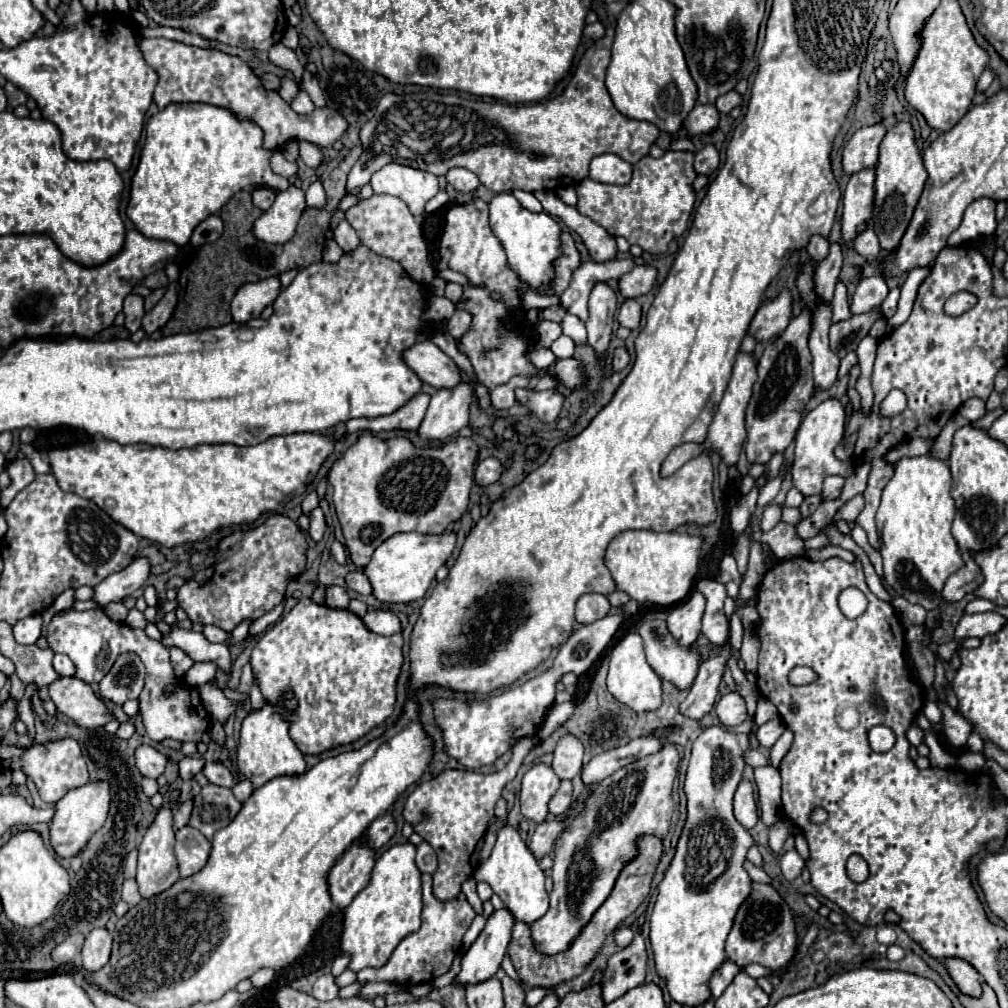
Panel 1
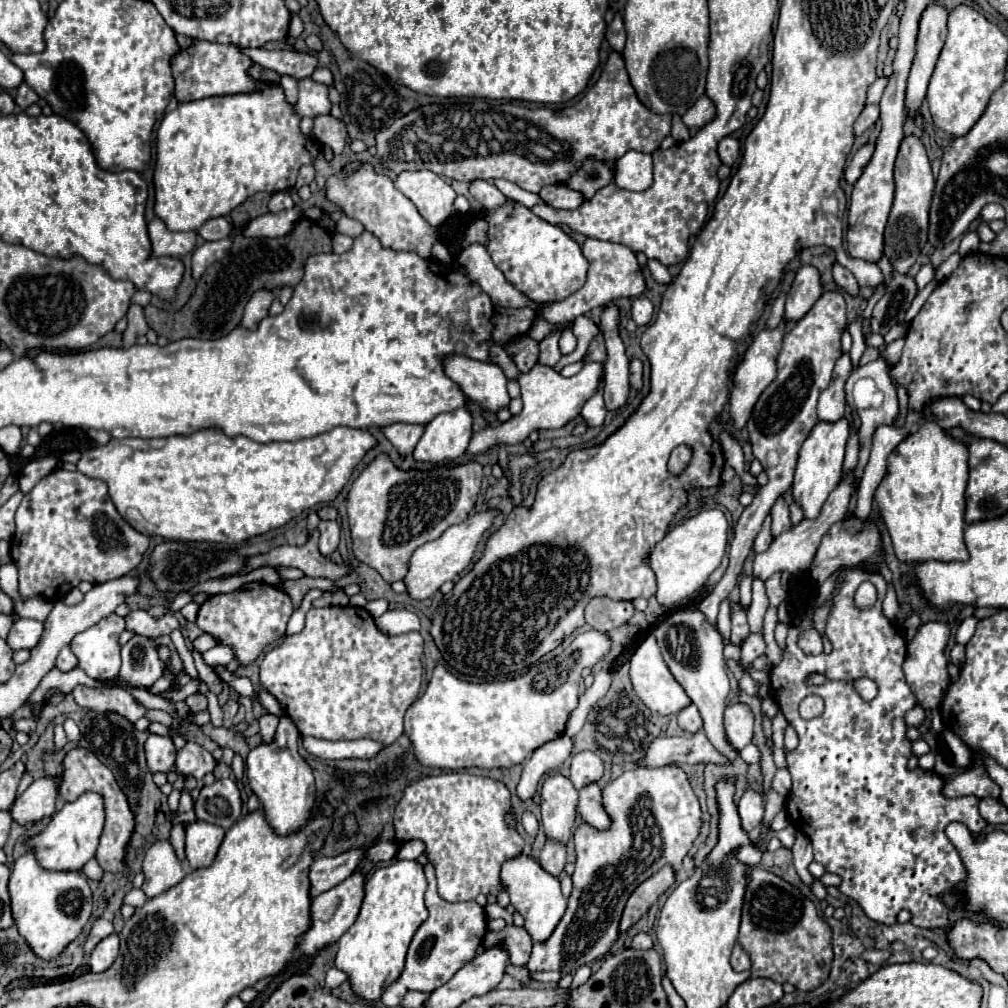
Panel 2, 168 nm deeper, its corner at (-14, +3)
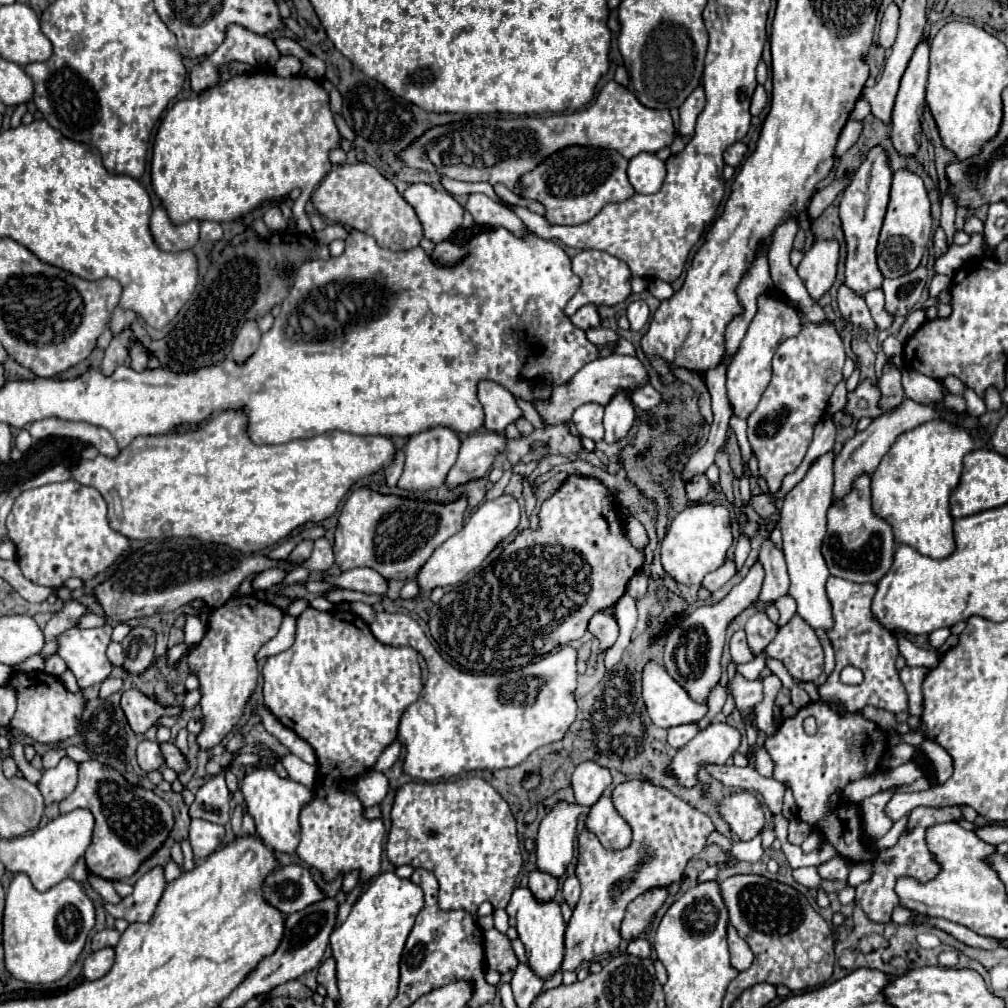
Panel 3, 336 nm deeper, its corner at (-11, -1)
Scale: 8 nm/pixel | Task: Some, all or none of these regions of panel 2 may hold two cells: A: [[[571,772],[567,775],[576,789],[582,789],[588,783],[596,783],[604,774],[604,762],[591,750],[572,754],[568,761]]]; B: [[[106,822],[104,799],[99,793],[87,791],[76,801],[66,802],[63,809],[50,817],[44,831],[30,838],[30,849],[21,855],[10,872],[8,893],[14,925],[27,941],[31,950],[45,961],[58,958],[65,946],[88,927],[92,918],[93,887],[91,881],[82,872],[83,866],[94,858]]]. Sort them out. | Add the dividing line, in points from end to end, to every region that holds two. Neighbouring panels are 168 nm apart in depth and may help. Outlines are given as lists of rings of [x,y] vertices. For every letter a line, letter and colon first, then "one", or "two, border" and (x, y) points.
A: one
B: two, border (29, 849), (33, 851), (36, 860), (46, 868), (81, 870)

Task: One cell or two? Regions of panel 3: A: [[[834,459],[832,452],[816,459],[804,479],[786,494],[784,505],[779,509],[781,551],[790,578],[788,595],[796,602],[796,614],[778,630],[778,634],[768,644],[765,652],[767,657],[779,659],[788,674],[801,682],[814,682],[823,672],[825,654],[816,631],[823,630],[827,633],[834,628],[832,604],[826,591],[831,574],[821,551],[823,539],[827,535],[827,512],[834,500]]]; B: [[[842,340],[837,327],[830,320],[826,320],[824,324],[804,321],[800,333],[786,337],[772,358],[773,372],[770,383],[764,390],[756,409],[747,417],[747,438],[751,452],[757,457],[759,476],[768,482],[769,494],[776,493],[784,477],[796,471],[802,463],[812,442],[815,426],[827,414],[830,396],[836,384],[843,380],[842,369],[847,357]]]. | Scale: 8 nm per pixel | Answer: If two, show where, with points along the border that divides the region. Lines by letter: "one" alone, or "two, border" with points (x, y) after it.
A: two, border (796, 614), (801, 616), (816, 630)
B: one

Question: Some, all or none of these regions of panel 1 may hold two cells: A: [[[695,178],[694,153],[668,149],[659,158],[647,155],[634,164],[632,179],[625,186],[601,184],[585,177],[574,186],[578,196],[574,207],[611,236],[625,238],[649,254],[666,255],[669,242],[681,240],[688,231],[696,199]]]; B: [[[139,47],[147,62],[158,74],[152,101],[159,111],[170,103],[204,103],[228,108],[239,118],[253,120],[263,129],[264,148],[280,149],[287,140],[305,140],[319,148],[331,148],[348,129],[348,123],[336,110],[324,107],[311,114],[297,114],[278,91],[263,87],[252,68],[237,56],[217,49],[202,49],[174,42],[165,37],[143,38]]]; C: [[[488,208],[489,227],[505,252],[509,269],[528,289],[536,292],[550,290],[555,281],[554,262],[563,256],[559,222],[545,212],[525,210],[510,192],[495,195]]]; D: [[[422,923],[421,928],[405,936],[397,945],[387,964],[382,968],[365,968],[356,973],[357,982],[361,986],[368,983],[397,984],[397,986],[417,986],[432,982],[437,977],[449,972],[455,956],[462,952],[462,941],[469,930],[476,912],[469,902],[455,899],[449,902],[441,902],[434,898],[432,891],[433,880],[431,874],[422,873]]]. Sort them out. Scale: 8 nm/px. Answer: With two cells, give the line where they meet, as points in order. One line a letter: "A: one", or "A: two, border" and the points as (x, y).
A: one
B: one
C: one
D: one

